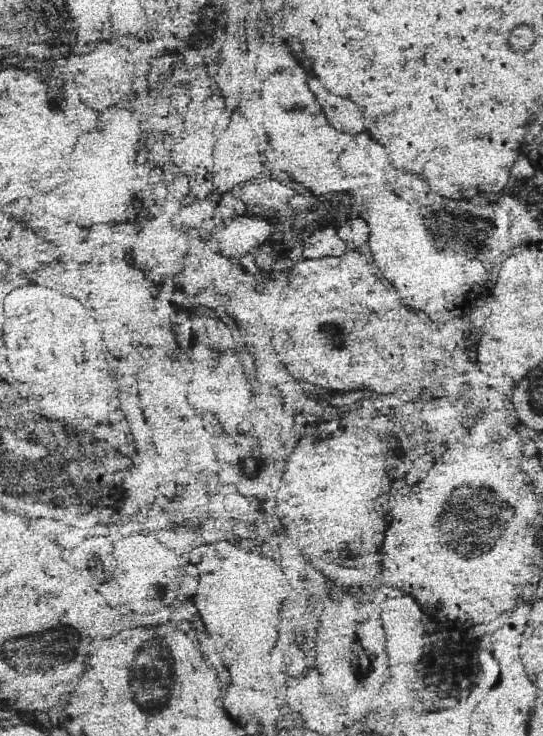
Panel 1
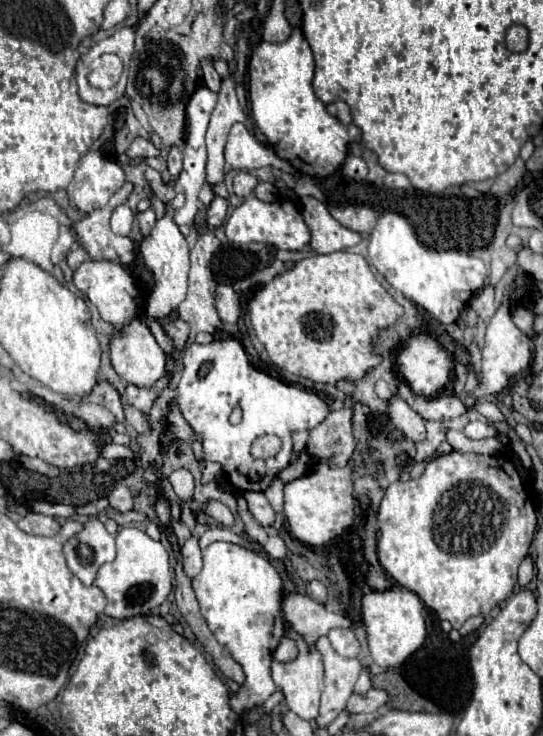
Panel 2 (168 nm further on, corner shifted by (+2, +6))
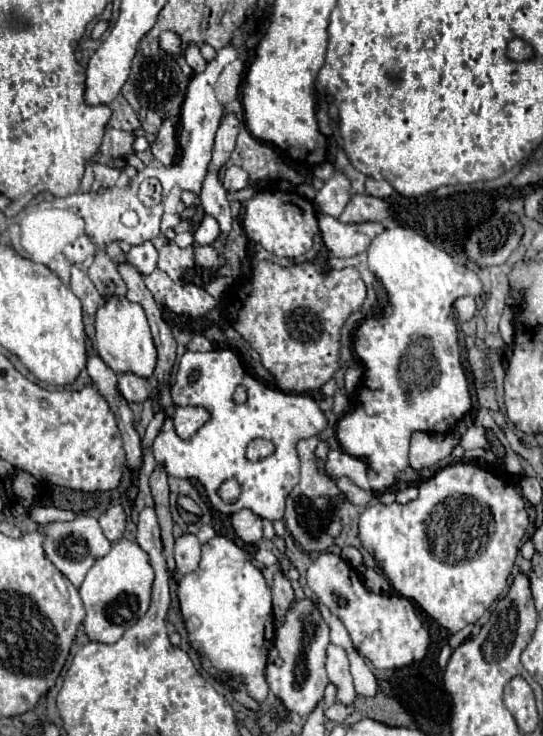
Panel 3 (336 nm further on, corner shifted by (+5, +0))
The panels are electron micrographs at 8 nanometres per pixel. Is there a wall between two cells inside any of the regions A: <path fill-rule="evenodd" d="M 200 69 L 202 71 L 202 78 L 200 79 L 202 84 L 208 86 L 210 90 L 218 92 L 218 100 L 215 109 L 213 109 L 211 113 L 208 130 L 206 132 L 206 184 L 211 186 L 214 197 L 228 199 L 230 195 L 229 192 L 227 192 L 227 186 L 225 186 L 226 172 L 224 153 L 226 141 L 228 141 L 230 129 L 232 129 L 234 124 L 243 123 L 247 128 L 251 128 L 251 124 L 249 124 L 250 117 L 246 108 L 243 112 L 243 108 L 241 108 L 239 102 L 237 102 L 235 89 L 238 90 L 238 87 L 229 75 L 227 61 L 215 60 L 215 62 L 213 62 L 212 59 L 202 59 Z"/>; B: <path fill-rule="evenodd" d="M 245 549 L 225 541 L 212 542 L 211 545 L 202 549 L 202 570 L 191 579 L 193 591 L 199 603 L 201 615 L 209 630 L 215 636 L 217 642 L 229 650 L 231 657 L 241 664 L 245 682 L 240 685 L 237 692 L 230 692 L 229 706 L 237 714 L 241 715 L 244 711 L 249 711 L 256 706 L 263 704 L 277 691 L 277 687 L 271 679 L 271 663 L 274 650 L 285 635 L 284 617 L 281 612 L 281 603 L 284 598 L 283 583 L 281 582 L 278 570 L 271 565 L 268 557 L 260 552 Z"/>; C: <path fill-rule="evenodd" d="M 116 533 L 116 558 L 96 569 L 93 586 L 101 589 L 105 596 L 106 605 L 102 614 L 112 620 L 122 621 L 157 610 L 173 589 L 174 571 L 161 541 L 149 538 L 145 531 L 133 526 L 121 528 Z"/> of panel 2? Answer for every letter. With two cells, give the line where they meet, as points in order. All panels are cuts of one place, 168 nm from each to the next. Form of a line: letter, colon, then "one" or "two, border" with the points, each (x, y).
A: two, border (212, 61), (214, 69), (221, 78), (218, 91)
B: one
C: one

